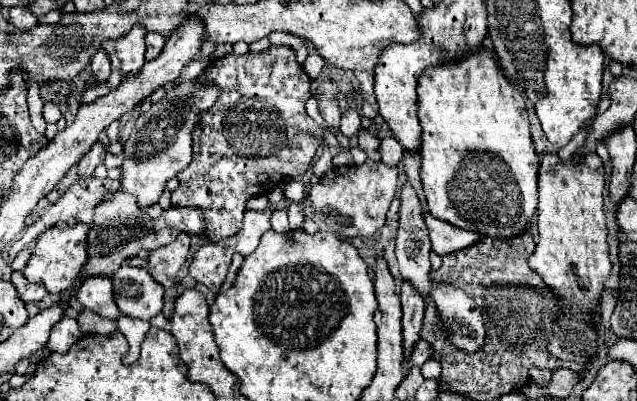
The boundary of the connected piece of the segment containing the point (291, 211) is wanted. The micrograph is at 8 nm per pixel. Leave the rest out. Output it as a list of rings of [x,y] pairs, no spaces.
[[[296,205],[288,208],[287,215],[291,230],[302,229],[304,215],[302,215],[302,211],[300,211]]]

